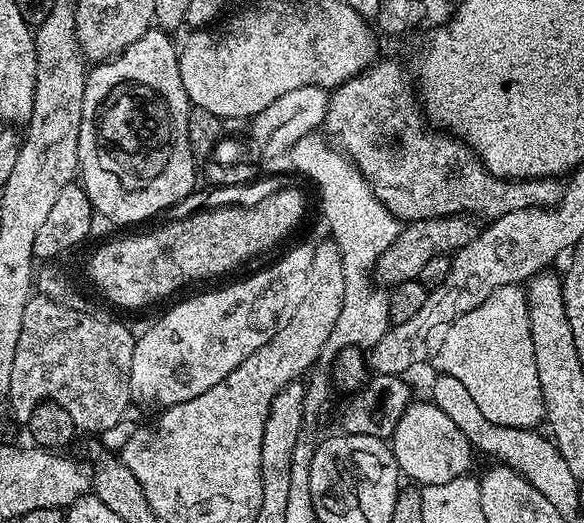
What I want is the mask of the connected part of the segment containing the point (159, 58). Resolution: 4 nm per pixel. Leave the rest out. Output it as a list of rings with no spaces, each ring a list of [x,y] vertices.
[[[158,27],[147,30],[147,34],[137,43],[133,43],[124,53],[119,53],[110,61],[96,64],[88,72],[85,83],[85,99],[81,107],[81,131],[79,132],[79,167],[81,170],[81,186],[87,193],[91,206],[96,214],[104,213],[107,217],[124,217],[127,221],[147,221],[150,217],[158,215],[162,209],[183,201],[195,189],[195,168],[197,162],[190,150],[188,124],[192,109],[191,101],[187,97],[185,87],[181,83],[181,71],[179,70],[180,50],[170,41],[168,34]]]

